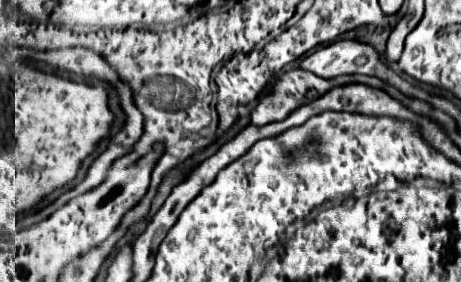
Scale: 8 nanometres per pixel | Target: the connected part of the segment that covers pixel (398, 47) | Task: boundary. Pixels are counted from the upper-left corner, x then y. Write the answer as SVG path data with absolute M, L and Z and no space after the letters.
M400 21L398 27L390 33L388 45L386 45L386 57L388 57L388 61L398 61L400 59L402 49L404 49L404 39L414 29L416 23L418 21Z

